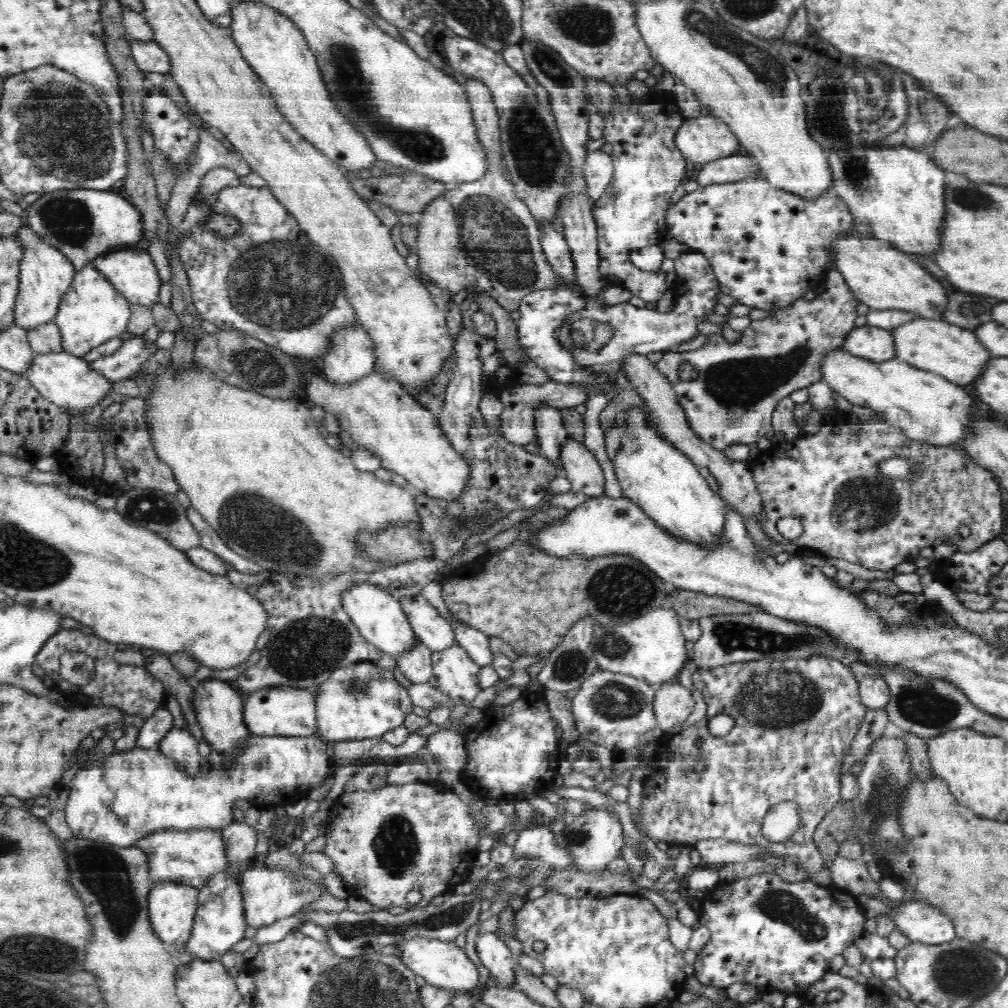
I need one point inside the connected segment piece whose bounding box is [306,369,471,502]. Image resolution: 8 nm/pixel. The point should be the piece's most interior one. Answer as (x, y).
(381, 416)

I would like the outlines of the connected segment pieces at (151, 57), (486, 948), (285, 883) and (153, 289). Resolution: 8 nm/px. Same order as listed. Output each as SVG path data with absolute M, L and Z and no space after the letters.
M128 37L128 41L132 58L140 71L162 75L171 73L168 53L155 40L134 42Z
M482 933L476 938L476 952L490 973L490 983L500 988L515 988L514 970L518 961L496 933Z
M254 860L250 869L242 868L240 875L240 888L242 888L248 928L262 928L277 920L300 913L306 904L314 902L322 894L320 884L310 882L302 873L298 875L298 873L270 869L262 860Z
M144 246L139 248L119 247L110 249L92 260L92 264L100 274L104 275L115 287L116 290L132 304L152 307L158 304L160 294L161 278L157 273L155 261Z

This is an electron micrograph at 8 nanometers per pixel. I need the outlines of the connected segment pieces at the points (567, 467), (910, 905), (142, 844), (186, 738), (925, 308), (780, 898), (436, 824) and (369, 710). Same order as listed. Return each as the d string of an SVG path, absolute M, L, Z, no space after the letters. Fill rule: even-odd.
M567 440L562 448L562 465L573 492L593 497L603 494L605 478L602 467L583 442Z
M904 901L885 914L911 942L940 944L957 937L952 921L938 908L922 901Z
M212 828L162 830L146 835L133 846L147 853L152 884L172 881L199 889L212 874L226 870L230 861L221 831Z
M173 727L158 748L163 755L171 758L180 769L188 773L200 772L200 767L205 765L203 758L198 753L199 741L188 730Z
M848 234L834 242L835 267L844 277L850 291L871 310L903 310L914 312L925 319L940 319L948 308L948 294L944 286L934 280L929 270L920 265L914 257L894 249L888 241L874 237L864 238Z
M758 872L758 874L752 874L748 878L736 878L730 882L723 882L718 886L712 888L706 895L701 898L701 911L698 914L698 923L702 926L706 926L710 930L710 939L705 944L703 949L697 954L694 971L692 974L692 980L694 986L700 985L710 985L720 988L726 988L731 984L742 983L742 984L753 984L758 989L758 992L763 994L768 994L774 990L780 990L786 996L795 994L802 997L806 993L806 990L818 982L820 978L824 978L826 972L831 971L830 960L838 954L842 954L848 946L854 944L857 938L862 937L865 933L865 922L866 916L860 911L860 907L857 903L857 899L851 897L843 890L836 889L835 887L828 888L818 886L817 883L812 881L811 878L806 879L806 882L782 882L778 875L770 874L769 872Z
M412 781L399 785L392 783L378 788L378 790L374 790L374 792L366 792L364 790L344 792L331 806L330 814L338 814L338 816L332 816L332 818L330 818L332 834L330 834L328 844L326 844L326 854L328 854L328 856L332 858L332 862L338 866L338 872L340 872L343 882L349 888L352 895L361 896L375 908L391 911L410 909L413 906L426 906L435 896L451 893L454 886L465 882L467 880L467 874L472 868L476 856L478 856L479 851L476 849L476 845L482 836L487 835L486 830L480 826L480 822L472 816L468 805L464 804L456 793L428 783L427 781ZM412 890L420 892L423 896L423 899L418 902L417 905L408 903L406 899L408 892L412 892Z
M356 661L353 664L337 667L326 676L326 681L316 691L316 716L318 735L330 745L345 740L378 738L388 730L402 726L406 717L412 713L413 702L409 692L394 678L393 672L380 668L372 661Z

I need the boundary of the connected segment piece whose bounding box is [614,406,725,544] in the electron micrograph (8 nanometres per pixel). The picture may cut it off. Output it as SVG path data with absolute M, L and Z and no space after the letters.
M640 407L628 408L630 440L624 442L614 460L614 475L618 476L622 492L674 535L682 535L691 542L712 544L724 525L724 503L709 487L690 457L650 427L649 422Z

